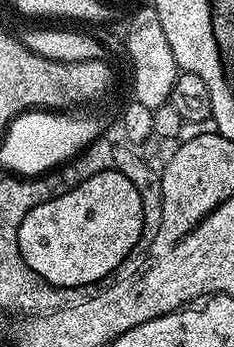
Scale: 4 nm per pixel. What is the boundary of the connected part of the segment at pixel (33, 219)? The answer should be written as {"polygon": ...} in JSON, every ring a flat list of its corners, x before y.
{"polygon":[[112,169,87,178,61,197,31,209,19,225,19,249,27,265,60,289,101,283,141,242,143,206,135,185]]}

